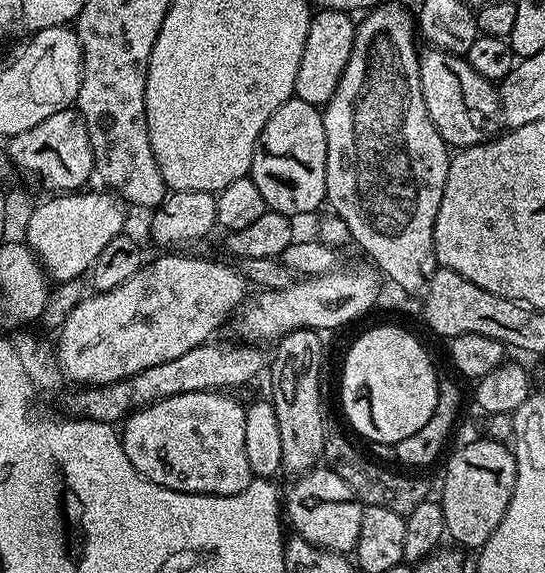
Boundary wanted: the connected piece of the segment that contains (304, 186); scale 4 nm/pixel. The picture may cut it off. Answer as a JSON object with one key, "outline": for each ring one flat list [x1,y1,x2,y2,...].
{"outline":[[296,98,283,102,283,106,279,106,279,110,271,114,271,118,267,118,267,126,263,126,263,134,259,134,249,176,255,186,259,186,259,194,263,194,266,209,296,218,315,211,320,204,324,205,327,186,327,130,322,109,316,104]]}

